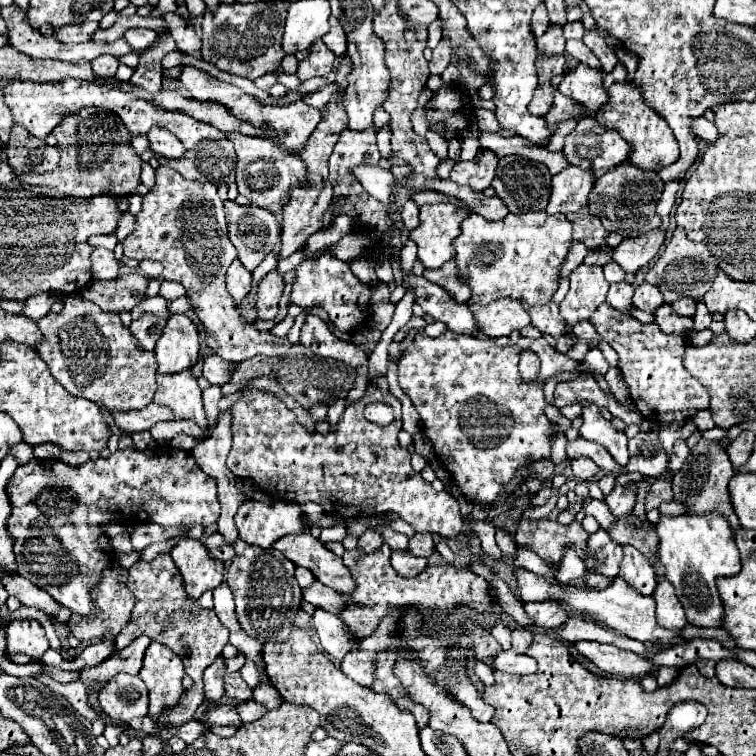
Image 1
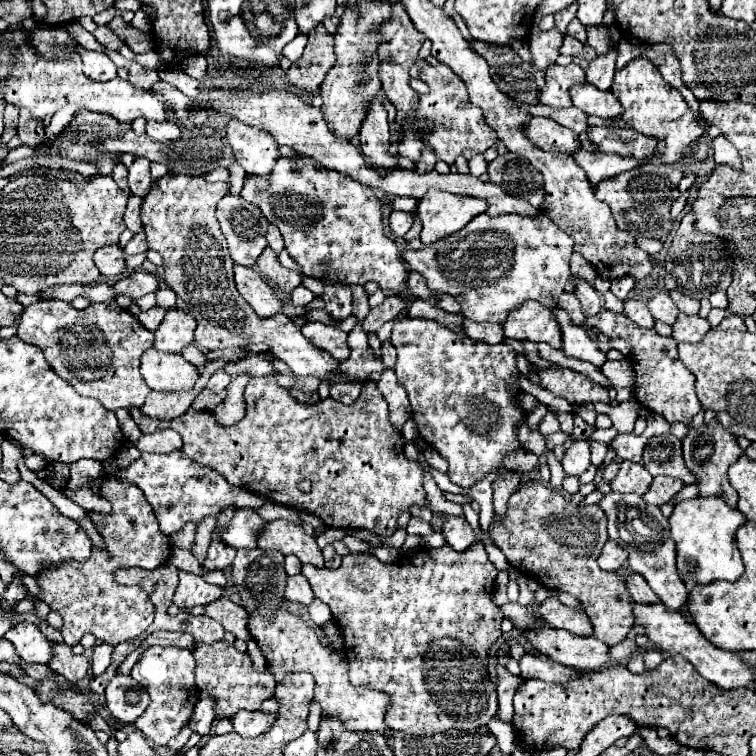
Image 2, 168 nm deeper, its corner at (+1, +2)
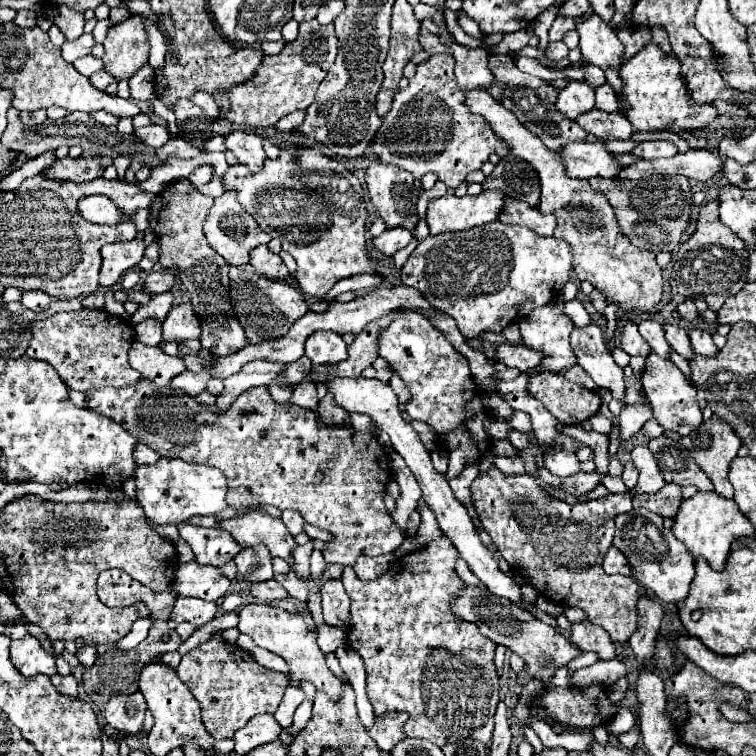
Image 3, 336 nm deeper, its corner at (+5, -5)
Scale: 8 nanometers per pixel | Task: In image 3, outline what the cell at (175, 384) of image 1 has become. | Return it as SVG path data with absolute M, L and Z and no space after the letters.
M132 341L128 357L130 365L158 387L168 385L172 377L180 375L186 369L182 357L170 357L160 347L150 347L140 341Z

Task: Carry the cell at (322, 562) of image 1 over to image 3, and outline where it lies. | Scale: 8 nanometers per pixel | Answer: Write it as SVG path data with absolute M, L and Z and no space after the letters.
M250 509L248 513L234 515L232 519L222 519L218 523L218 529L232 533L240 547L266 545L272 557L280 557L292 563L292 547L296 545L294 537L288 533L286 525L280 519L270 517L264 511Z

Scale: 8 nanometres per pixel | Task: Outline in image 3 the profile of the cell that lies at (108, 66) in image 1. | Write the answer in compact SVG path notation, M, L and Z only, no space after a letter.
M104 69L102 71L96 71L94 75L90 75L90 83L92 85L96 85L100 91L108 91L108 95L116 95L116 79L110 75L110 73L106 73Z

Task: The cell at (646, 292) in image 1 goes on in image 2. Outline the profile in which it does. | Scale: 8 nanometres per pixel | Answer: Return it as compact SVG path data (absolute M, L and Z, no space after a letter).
M656 290L656 294L650 300L646 300L646 306L648 306L648 310L652 312L652 316L656 320L666 322L666 324L672 324L678 316L676 304L668 296L668 292L664 292L664 290Z

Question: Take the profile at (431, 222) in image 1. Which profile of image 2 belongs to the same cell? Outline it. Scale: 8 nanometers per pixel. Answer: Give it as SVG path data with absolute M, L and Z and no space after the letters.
M428 190L416 210L422 220L420 242L430 246L444 236L462 230L474 216L486 212L486 208L488 204L484 200L472 196Z

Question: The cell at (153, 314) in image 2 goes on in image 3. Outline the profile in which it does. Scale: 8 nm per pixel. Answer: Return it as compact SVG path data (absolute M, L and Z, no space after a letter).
M164 291L164 293L160 293L160 295L150 295L150 303L146 305L146 309L148 309L148 313L154 315L156 319L164 321L166 315L168 315L168 311L170 311L170 307L172 307L172 301L174 301L172 291Z

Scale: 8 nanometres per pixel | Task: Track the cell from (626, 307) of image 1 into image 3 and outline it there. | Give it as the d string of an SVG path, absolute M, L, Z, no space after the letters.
M640 321L638 327L640 327L642 337L650 343L652 351L658 353L662 359L668 359L668 355L670 355L670 345L668 345L668 341L664 339L664 329L662 329L662 325L656 323L656 321Z

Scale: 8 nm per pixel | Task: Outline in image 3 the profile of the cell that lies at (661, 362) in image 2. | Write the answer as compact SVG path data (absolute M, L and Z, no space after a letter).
M650 353L646 357L646 367L642 373L642 385L644 385L644 395L654 411L654 417L658 423L674 431L678 435L690 435L696 427L702 423L702 409L698 407L698 397L696 397L696 387L684 377L684 373L666 359L660 359L656 353Z

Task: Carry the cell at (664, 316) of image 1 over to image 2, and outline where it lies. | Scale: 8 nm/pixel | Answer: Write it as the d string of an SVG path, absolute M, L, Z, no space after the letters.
M678 314L676 322L672 324L672 338L678 342L698 342L708 330L710 324L706 318Z

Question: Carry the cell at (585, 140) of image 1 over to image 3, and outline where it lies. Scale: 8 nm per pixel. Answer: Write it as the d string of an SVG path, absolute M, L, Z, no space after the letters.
M646 141L646 143L640 143L632 153L640 159L660 159L660 157L676 155L678 149L670 141Z

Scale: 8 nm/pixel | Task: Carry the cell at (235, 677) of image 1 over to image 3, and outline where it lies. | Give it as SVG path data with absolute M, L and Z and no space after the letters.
M208 639L186 653L176 673L198 699L202 707L202 723L214 739L232 739L254 715L274 715L288 687L288 679L282 673L258 665L248 651L220 639Z

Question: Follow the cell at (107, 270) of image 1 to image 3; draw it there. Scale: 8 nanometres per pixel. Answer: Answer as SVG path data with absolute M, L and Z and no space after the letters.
M126 241L104 245L102 247L102 269L100 269L100 285L114 287L122 275L140 263L144 257L146 245L144 241Z

